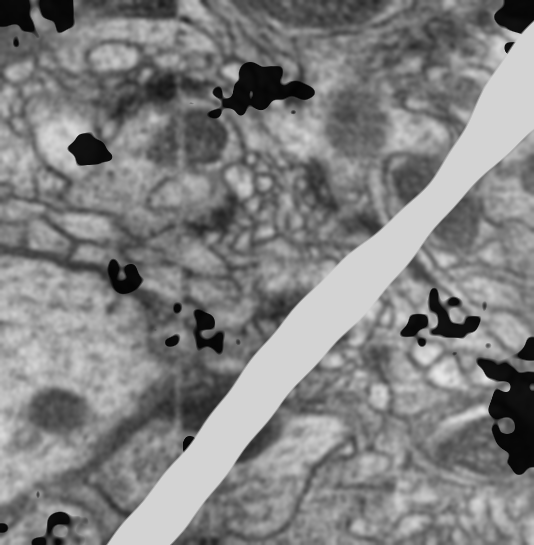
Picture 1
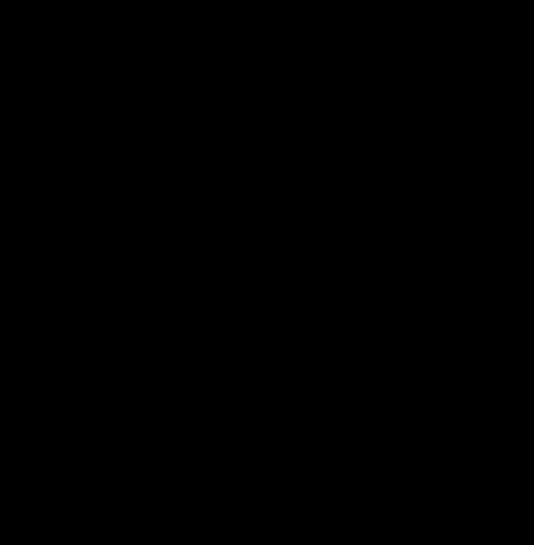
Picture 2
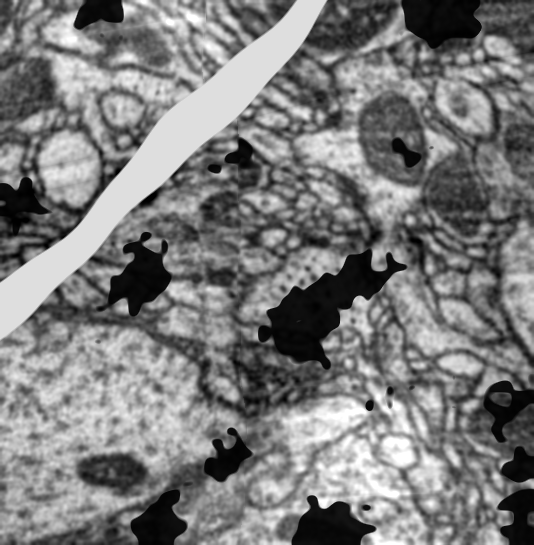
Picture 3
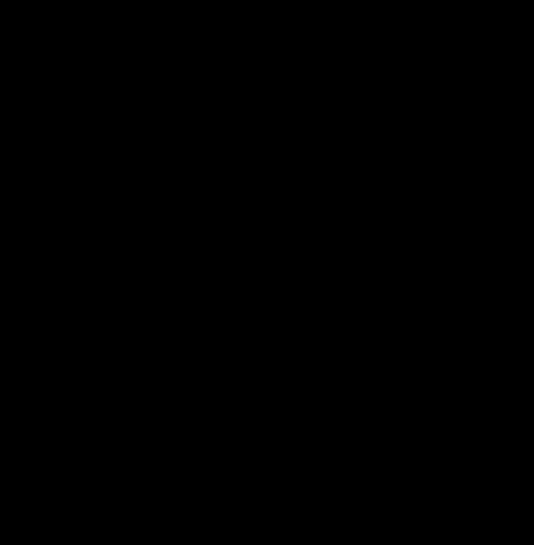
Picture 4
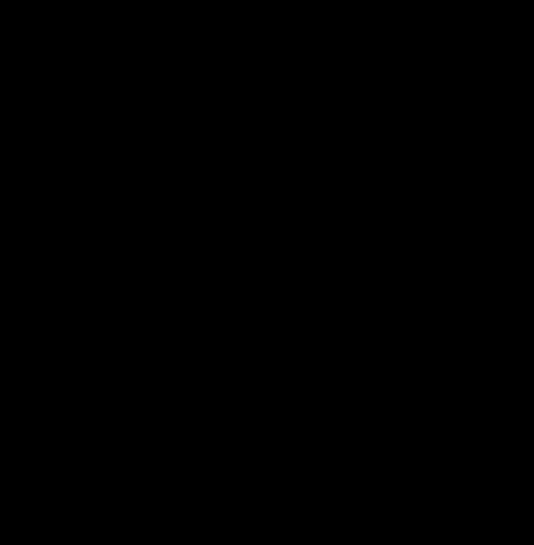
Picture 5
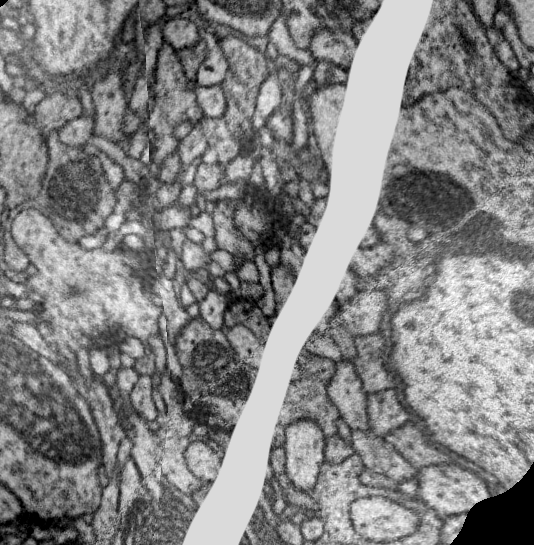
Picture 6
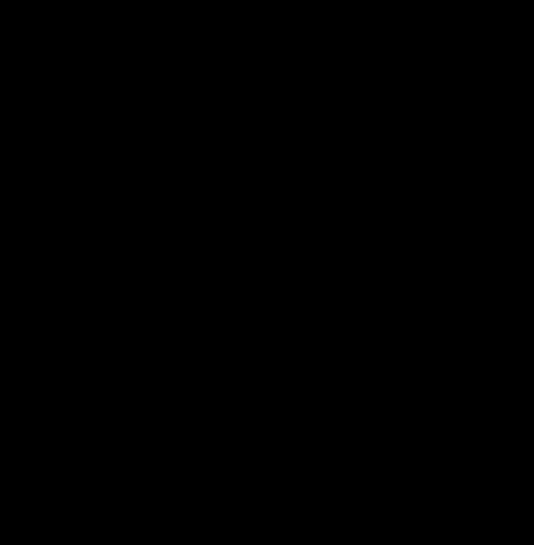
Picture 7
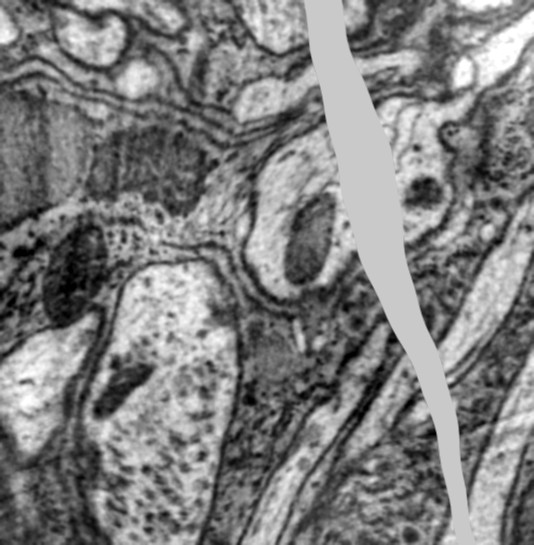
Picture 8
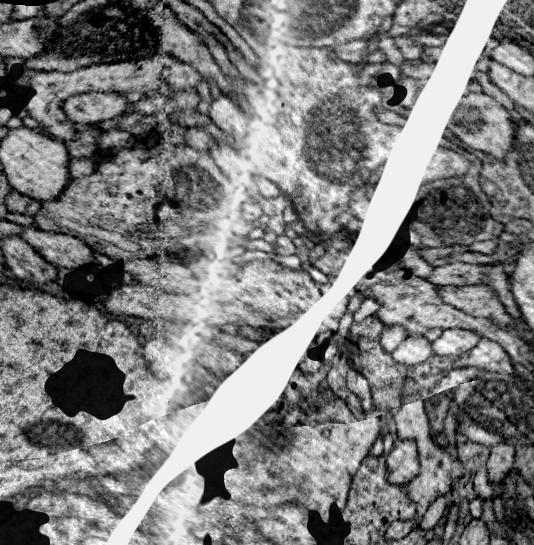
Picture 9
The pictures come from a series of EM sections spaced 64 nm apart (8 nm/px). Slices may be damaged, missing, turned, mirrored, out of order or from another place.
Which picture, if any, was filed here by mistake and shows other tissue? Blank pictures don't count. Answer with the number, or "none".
8

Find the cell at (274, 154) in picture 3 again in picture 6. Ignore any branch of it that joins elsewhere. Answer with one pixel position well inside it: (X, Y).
(177, 315)

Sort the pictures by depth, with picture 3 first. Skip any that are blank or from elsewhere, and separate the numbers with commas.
3, 9, 1, 6

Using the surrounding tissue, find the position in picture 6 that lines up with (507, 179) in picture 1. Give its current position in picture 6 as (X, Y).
(4, 182)

